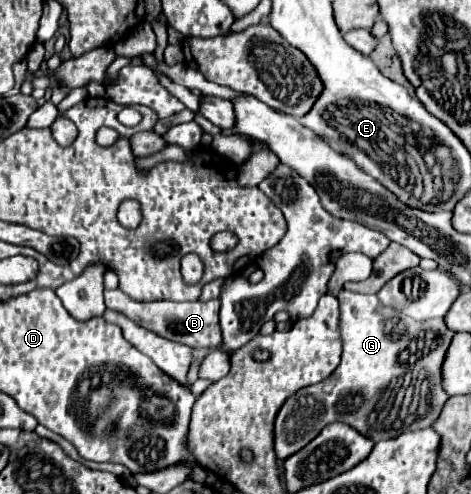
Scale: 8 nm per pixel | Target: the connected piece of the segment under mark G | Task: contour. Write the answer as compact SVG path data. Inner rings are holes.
M344 289L338 293L338 301L342 361L326 381L298 389L282 405L274 423L274 451L278 461L308 445L334 421L350 425L374 443L430 427L448 399L440 385L440 363L454 333L446 329L442 319L420 323L380 305L376 295L360 295ZM366 413L370 413L370 429L366 429Z

